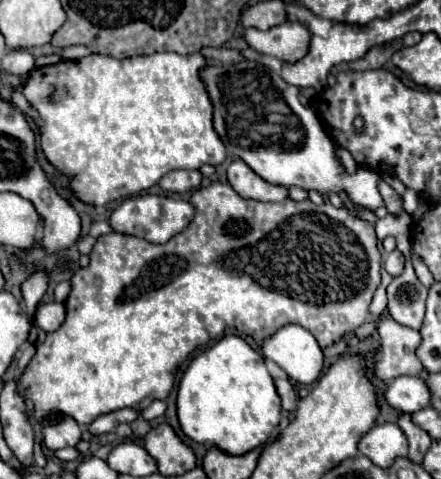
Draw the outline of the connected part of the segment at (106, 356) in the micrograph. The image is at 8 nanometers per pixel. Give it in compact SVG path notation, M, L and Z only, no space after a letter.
M212 183L204 189L196 189L190 195L190 203L194 205L196 213L192 223L178 233L176 237L172 237L168 243L164 245L154 245L148 243L144 239L132 237L132 235L122 235L122 233L106 233L102 237L98 237L96 245L90 251L90 265L86 269L78 269L72 275L72 293L66 301L66 321L62 323L62 327L54 333L48 333L44 343L36 347L36 355L32 357L32 361L28 363L26 371L22 373L22 379L18 381L20 391L24 391L24 395L28 397L28 401L32 401L34 405L34 417L40 421L46 421L48 417L52 417L56 411L70 415L72 419L76 419L82 425L90 425L96 417L116 411L116 409L136 409L142 411L146 409L152 401L156 399L166 399L168 393L172 391L174 379L176 379L176 371L180 367L180 363L200 345L206 345L208 341L220 337L226 329L236 329L244 335L250 335L258 345L262 345L264 339L268 339L272 333L276 333L282 323L298 323L304 329L308 329L318 345L324 349L328 345L332 345L336 339L340 339L346 331L360 327L366 321L368 315L368 305L374 297L374 291L380 285L380 267L382 267L382 255L378 251L378 239L374 233L374 227L362 219L352 217L346 207L336 209L330 203L324 205L314 205L312 201L302 201L296 203L292 199L280 201L280 203L262 203L262 201L252 201L252 199L242 199L228 183Z

